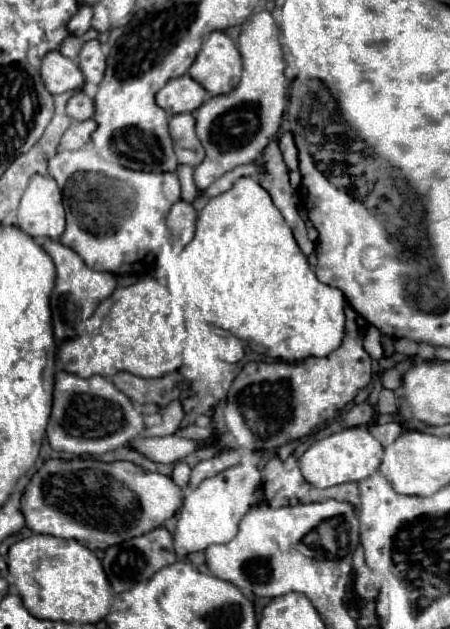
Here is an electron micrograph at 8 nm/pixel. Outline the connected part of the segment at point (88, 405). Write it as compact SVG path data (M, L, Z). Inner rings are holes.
M56 373L54 405L46 437L54 451L64 451L72 455L102 455L114 451L144 431L142 413L132 405L132 401L118 391L118 387L102 377L94 375L82 379L72 373Z

